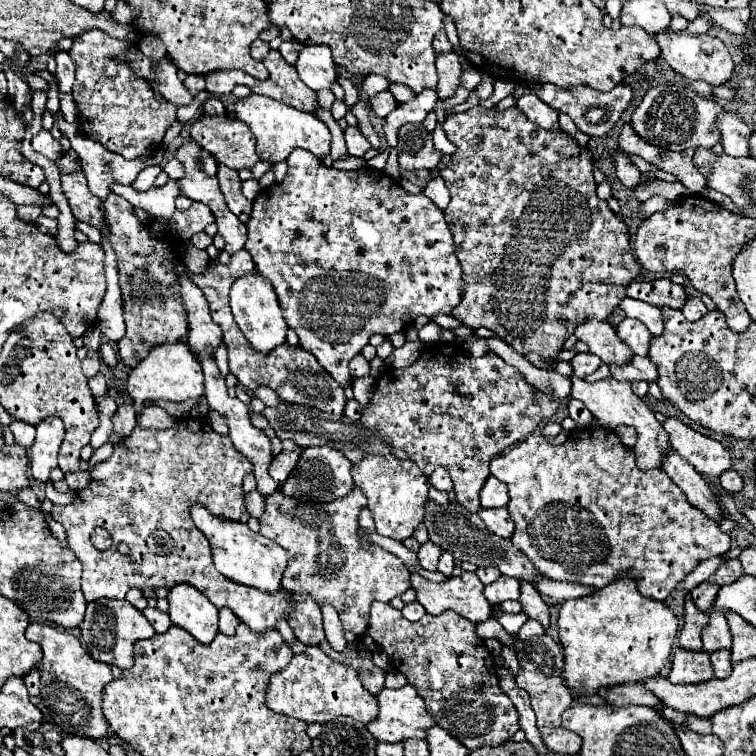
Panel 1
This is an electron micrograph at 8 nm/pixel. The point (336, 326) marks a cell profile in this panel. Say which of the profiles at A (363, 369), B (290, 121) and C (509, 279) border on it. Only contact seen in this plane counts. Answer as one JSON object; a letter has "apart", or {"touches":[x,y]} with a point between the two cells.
{"A":{"touches":[349,365]},"B":{"touches":[304,149]},"C":{"touches":[457,260]}}

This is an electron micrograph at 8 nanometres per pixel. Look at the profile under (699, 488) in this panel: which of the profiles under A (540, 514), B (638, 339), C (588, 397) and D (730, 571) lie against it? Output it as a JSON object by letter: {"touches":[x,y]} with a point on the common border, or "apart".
{"A":{"touches":[686,496]},"B":"apart","C":{"touches":[663,457]},"D":"apart"}

